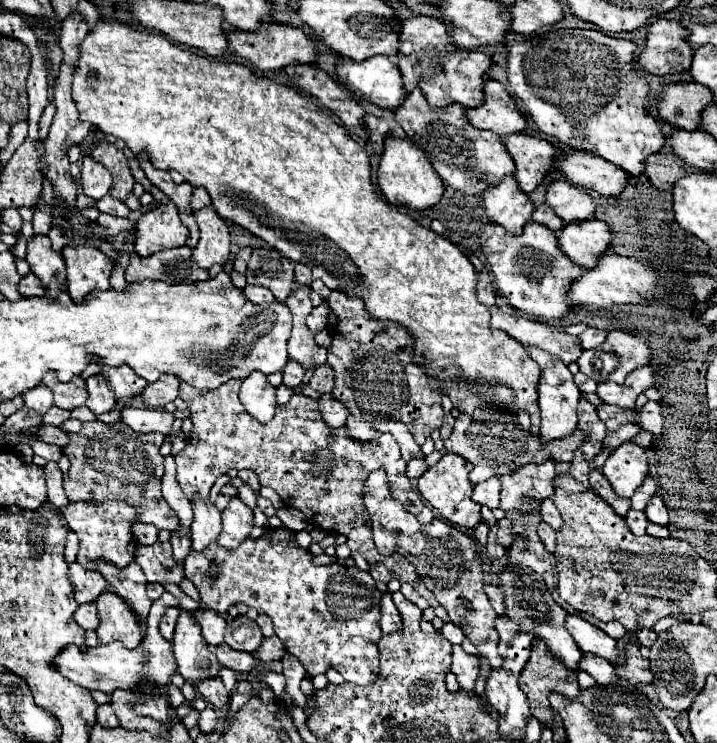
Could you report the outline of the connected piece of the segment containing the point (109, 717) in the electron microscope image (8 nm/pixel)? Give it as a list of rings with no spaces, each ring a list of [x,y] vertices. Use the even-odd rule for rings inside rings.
[[[98,705],[98,711],[96,711],[96,721],[102,725],[102,727],[118,727],[118,717],[114,715],[114,709],[110,705]]]

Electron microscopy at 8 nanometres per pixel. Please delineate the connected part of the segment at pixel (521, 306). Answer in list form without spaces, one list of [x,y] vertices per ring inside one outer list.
[[[530,221],[524,227],[524,233],[512,235],[504,231],[504,227],[490,223],[480,239],[486,241],[482,241],[482,251],[496,277],[498,293],[508,299],[508,305],[532,319],[542,317],[546,321],[562,319],[572,311],[572,305],[568,303],[568,289],[574,279],[582,277],[584,269],[562,255],[554,231]]]

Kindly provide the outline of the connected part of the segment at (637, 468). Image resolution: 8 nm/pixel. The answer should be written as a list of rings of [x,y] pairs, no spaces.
[[[632,441],[622,443],[606,459],[602,473],[608,477],[610,485],[620,497],[632,497],[632,493],[644,483],[648,475],[646,451]]]

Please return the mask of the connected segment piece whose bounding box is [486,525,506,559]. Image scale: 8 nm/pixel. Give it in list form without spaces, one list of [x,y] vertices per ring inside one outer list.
[[[494,525],[492,527],[492,531],[490,531],[490,539],[488,539],[488,557],[490,559],[500,559],[500,557],[504,557],[506,555],[506,549],[502,547],[502,545],[498,545],[498,541],[496,541],[496,533],[498,533],[498,525]]]

